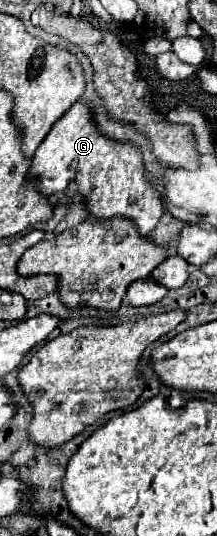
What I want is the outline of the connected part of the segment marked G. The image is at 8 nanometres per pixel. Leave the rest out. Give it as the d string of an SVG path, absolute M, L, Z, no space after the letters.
M81 99L79 103L75 103L75 107L71 107L71 111L67 111L67 115L63 115L63 119L59 119L59 123L55 123L55 131L51 131L47 139L43 139L43 143L39 145L39 151L35 151L33 155L33 167L29 173L39 177L39 191L43 191L45 195L63 193L69 183L79 183L79 193L87 197L89 201L87 207L95 219L111 219L119 215L131 217L137 221L141 235L149 235L163 215L163 201L159 199L159 195L155 195L155 187L151 187L151 177L143 167L141 147L131 141L111 139L105 133L101 133L93 117L91 105Z

